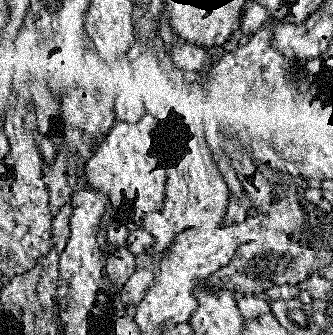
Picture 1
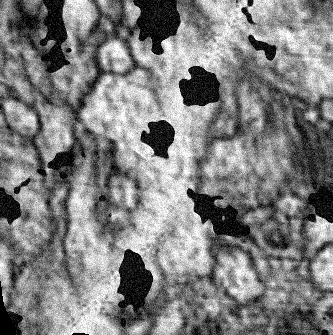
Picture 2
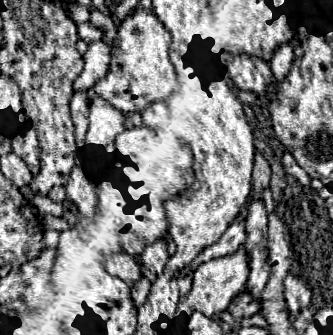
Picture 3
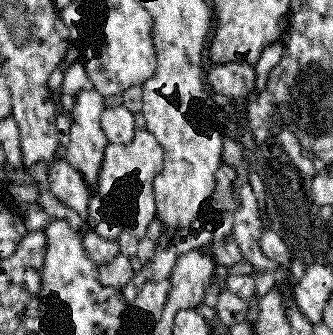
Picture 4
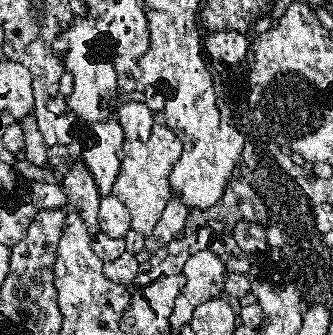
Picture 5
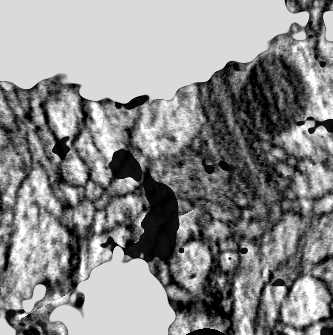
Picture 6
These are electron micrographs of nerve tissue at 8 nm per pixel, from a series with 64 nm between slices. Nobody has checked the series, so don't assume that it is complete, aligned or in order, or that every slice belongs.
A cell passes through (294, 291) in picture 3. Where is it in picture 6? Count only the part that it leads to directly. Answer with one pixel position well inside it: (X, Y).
(242, 229)

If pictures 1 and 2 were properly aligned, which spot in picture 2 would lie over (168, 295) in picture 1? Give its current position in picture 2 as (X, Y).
(188, 249)

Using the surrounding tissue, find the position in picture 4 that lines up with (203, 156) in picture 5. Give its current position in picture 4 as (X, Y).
(182, 160)

